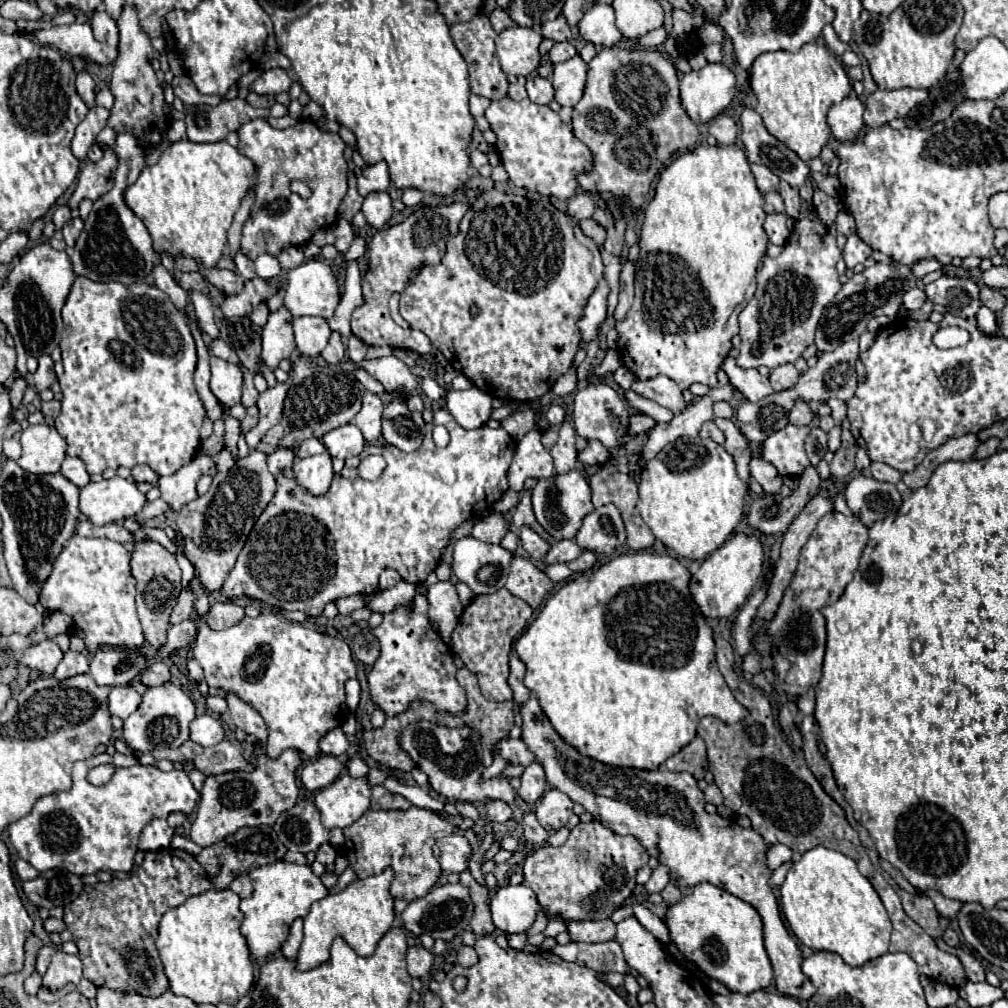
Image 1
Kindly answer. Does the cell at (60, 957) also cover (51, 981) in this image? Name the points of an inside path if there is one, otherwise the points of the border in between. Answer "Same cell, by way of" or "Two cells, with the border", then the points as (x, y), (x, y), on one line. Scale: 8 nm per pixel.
Same cell, by way of (61, 972)

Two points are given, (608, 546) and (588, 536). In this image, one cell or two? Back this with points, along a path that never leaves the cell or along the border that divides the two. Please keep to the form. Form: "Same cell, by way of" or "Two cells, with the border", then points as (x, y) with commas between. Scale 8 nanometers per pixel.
Same cell, by way of (591, 542)

